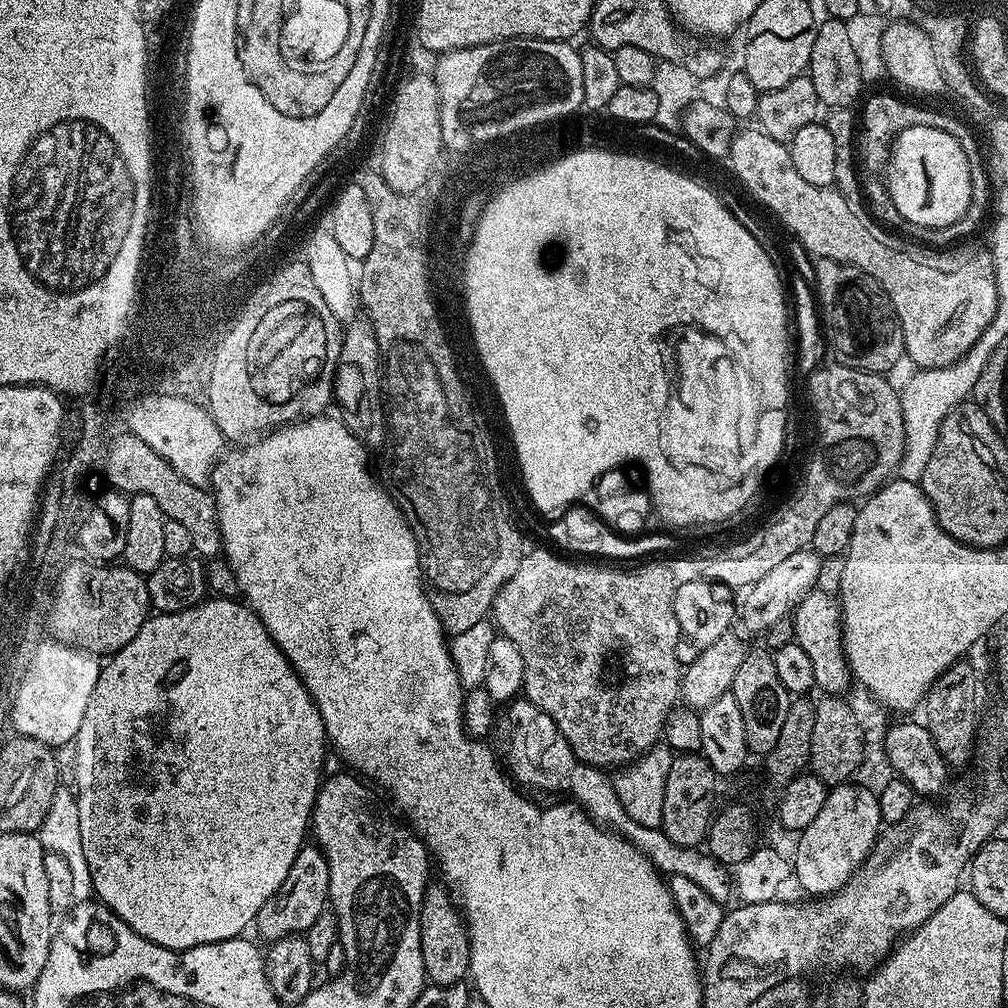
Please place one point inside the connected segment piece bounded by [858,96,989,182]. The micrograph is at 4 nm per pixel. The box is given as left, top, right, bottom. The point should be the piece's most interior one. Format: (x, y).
(884, 117)

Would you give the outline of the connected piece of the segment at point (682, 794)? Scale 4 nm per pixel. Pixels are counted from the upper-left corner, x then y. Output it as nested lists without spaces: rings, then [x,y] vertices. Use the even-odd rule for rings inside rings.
[[[680,754],[673,759],[666,778],[666,798],[662,798],[662,822],[659,826],[670,842],[683,848],[700,848],[707,841],[708,828],[717,807],[716,783],[716,771],[702,754]]]

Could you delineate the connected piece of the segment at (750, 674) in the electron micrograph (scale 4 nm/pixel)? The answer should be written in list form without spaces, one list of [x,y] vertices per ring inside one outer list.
[[[745,651],[742,666],[738,666],[738,674],[734,674],[730,693],[738,702],[738,710],[742,710],[748,751],[752,754],[766,754],[778,742],[778,733],[782,731],[782,722],[786,722],[790,703],[790,693],[786,686],[782,686],[782,678],[778,678],[778,670],[772,661],[773,653],[763,651]]]

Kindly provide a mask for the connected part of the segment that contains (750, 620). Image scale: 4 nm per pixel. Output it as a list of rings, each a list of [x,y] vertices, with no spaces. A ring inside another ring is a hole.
[[[811,550],[795,552],[790,558],[782,558],[774,570],[770,570],[758,582],[754,582],[751,588],[743,593],[744,605],[738,608],[738,624],[741,624],[750,635],[756,636],[767,633],[774,622],[791,617],[796,607],[804,601],[817,587],[816,579],[820,576],[820,564],[822,558]]]

